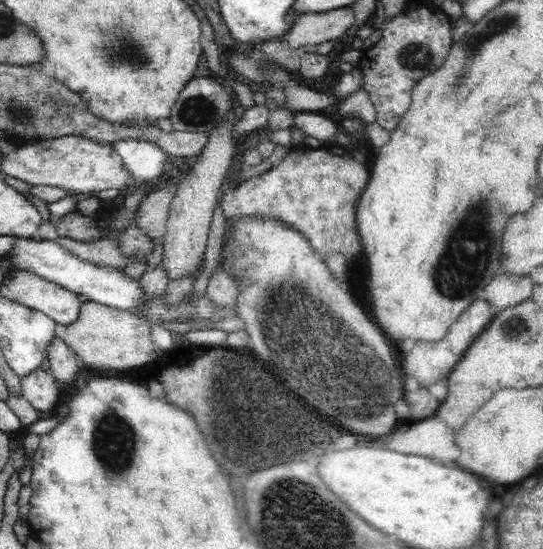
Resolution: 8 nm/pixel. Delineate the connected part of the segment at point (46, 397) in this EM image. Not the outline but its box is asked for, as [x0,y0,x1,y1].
[20,367,60,413]

